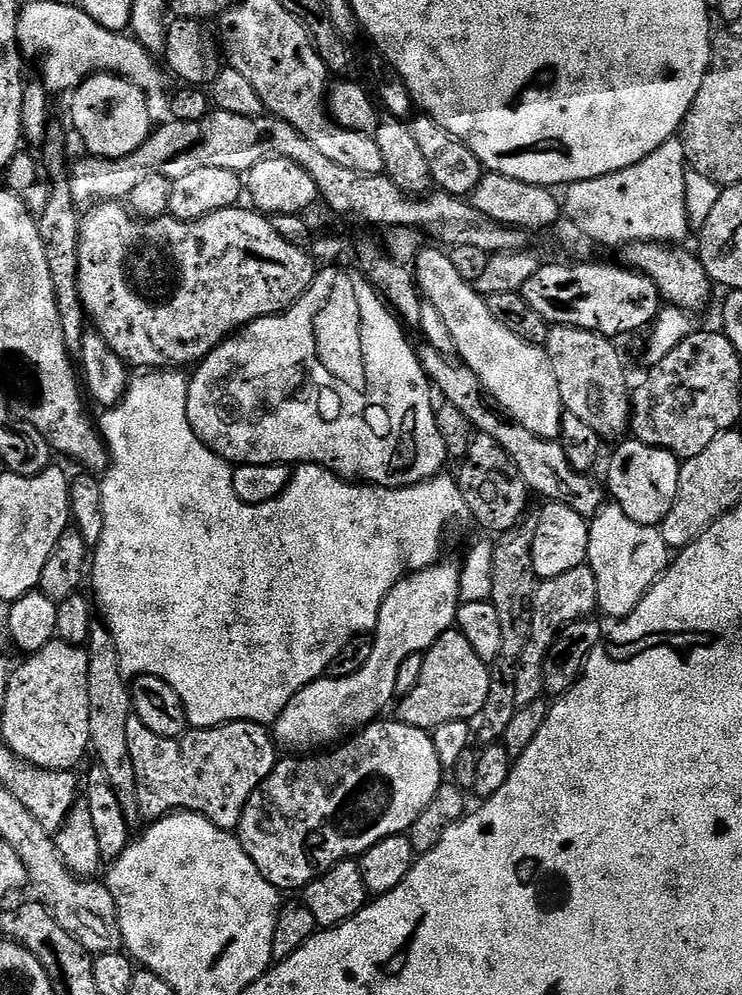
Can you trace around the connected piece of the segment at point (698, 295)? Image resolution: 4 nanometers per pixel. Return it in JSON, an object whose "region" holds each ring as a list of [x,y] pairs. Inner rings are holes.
{"region":[[[639,240],[633,244],[623,245],[619,252],[623,267],[650,277],[660,291],[661,297],[673,308],[700,308],[712,296],[714,285],[695,251],[687,252],[684,246],[661,244],[654,240]]]}

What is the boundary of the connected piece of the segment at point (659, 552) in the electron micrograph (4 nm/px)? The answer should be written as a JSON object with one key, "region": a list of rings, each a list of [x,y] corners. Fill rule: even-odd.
{"region":[[[612,502],[591,517],[586,563],[594,570],[594,582],[598,582],[597,609],[618,621],[631,614],[634,606],[638,606],[644,595],[659,582],[669,566],[670,549],[659,527],[626,518],[624,511]]]}

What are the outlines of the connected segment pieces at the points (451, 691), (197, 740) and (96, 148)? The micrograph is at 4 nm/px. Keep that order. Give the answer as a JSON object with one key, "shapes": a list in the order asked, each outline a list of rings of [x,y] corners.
{"shapes":[[[[449,630],[434,642],[427,652],[423,653],[422,674],[410,691],[403,693],[400,704],[399,719],[405,724],[435,730],[446,722],[455,720],[471,721],[486,706],[486,694],[490,694],[489,665],[474,654],[470,642],[459,630]]],[[[133,714],[128,718],[126,742],[130,742],[130,758],[134,762],[136,796],[143,811],[147,815],[149,812],[153,821],[174,812],[194,812],[205,816],[216,828],[225,830],[239,829],[242,810],[250,794],[254,794],[254,790],[272,773],[278,759],[278,745],[273,733],[265,725],[252,724],[249,720],[235,720],[232,724],[219,724],[217,728],[189,730],[171,740],[154,734]]],[[[111,74],[89,76],[71,96],[72,124],[93,157],[117,160],[148,141],[154,128],[152,112],[148,109],[149,97],[128,80]]]]}

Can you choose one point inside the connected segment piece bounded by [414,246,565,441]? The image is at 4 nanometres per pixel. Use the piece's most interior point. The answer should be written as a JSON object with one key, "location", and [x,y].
{"location":[518,374]}

